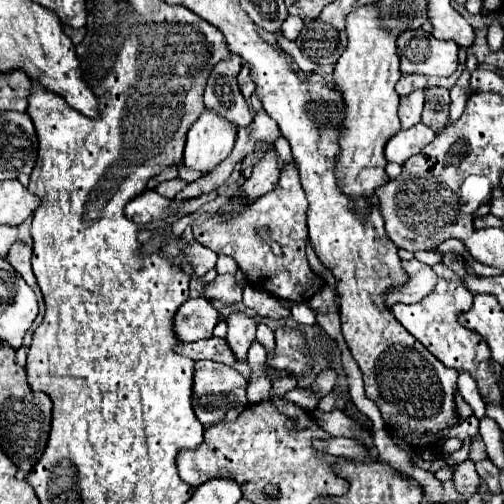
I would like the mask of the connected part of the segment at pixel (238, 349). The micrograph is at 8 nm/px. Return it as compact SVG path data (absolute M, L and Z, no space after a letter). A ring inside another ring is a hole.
M232 311L230 317L226 319L226 323L228 323L226 341L232 347L232 351L236 353L236 357L240 357L244 361L248 347L256 339L256 321L254 321L254 317L248 317L244 311Z

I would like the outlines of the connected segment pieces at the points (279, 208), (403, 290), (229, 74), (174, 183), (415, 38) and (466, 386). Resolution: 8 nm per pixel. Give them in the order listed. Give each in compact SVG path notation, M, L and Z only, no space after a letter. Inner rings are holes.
M290 161L282 169L280 183L274 191L258 197L248 205L224 203L214 215L194 225L192 233L198 243L210 247L214 253L234 257L238 267L250 273L250 279L258 283L262 289L266 289L270 295L292 303L306 303L314 293L322 289L322 277L318 277L306 261L306 243L308 243L306 211L308 201L298 179L298 167L294 161ZM260 225L266 225L270 229L272 239L282 249L282 255L274 255L272 249L258 239L256 229Z
M418 259L406 261L406 273L408 273L408 281L396 289L390 289L384 295L384 303L388 307L392 307L394 303L400 303L400 301L416 303L416 301L420 301L420 297L430 293L436 285L436 273L432 271L432 267L420 263Z
M232 55L228 61L220 61L212 69L208 85L204 89L204 105L212 107L216 113L230 119L234 125L244 127L252 121L252 115L236 83L240 67L242 67L240 55Z
M170 179L170 181L160 183L160 185L156 187L156 191L158 191L160 195L164 195L164 197L176 197L186 185L188 185L188 183L182 181L182 179Z
M424 29L404 31L398 37L400 71L448 77L458 67L458 45L440 41Z
M458 371L458 389L460 389L460 395L464 397L464 401L468 405L472 405L472 411L478 419L484 417L484 399L476 387L476 381L472 379L470 373L464 373L464 371Z

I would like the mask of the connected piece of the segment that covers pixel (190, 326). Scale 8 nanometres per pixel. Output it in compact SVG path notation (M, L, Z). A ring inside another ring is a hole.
M206 297L188 299L174 317L174 331L180 341L192 343L200 339L208 339L218 321L222 321L222 313L212 305Z

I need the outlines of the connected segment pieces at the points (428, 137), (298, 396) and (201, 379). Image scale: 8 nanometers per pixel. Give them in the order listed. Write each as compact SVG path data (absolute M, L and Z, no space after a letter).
M416 123L410 129L400 129L386 143L386 149L384 149L386 161L394 161L394 163L402 165L402 163L406 163L406 159L420 153L428 143L432 143L434 137L436 137L436 133L430 127L426 127L424 123Z
M308 389L290 391L290 393L286 393L286 399L292 401L292 403L296 403L296 405L300 405L306 411L312 411L318 405L318 397L312 393L312 389L310 391Z
M196 361L194 387L192 387L192 405L194 405L198 421L202 425L214 425L214 423L220 423L222 417L230 409L246 407L248 405L246 387L248 387L248 379L240 371L236 371L228 365L220 365L216 361Z

